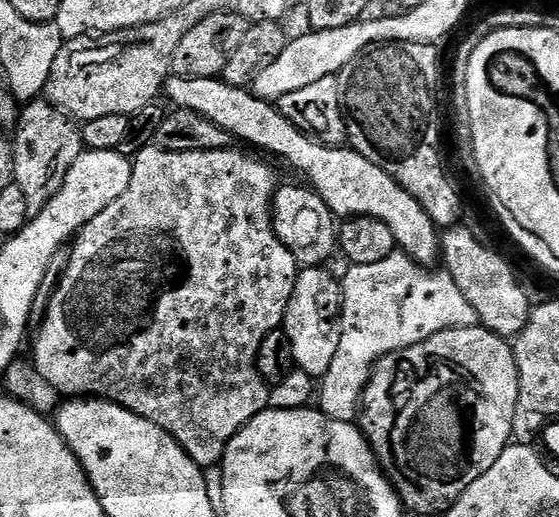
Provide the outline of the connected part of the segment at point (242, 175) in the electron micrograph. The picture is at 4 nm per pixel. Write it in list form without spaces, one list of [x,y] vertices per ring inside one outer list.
[[[150,146],[133,156],[132,177],[125,194],[101,210],[83,228],[79,229],[69,248],[67,269],[59,278],[59,285],[51,295],[47,312],[38,325],[33,367],[67,398],[98,398],[111,400],[128,408],[133,414],[153,422],[170,433],[204,470],[218,465],[227,453],[227,443],[257,414],[267,411],[271,388],[261,378],[255,363],[257,350],[268,343],[270,332],[279,332],[293,298],[295,283],[301,265],[295,255],[279,241],[271,221],[271,201],[275,199],[277,179],[275,172],[263,160],[247,152],[234,152],[234,147],[218,148],[212,152],[167,152]]]

